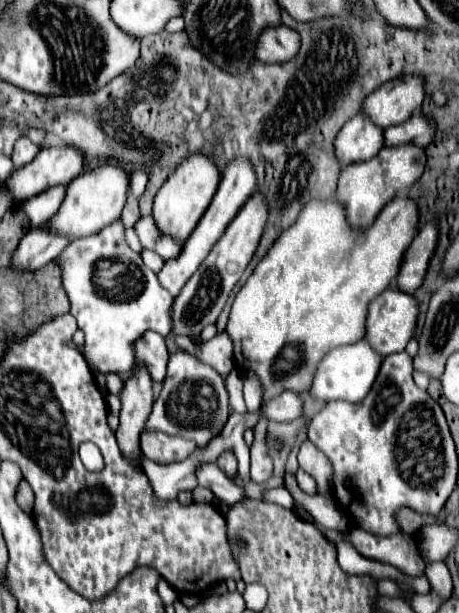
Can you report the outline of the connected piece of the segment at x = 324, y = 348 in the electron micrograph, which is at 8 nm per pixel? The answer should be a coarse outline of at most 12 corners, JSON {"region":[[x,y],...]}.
{"region":[[308,202],[234,298],[262,404],[364,336],[418,208]]}

